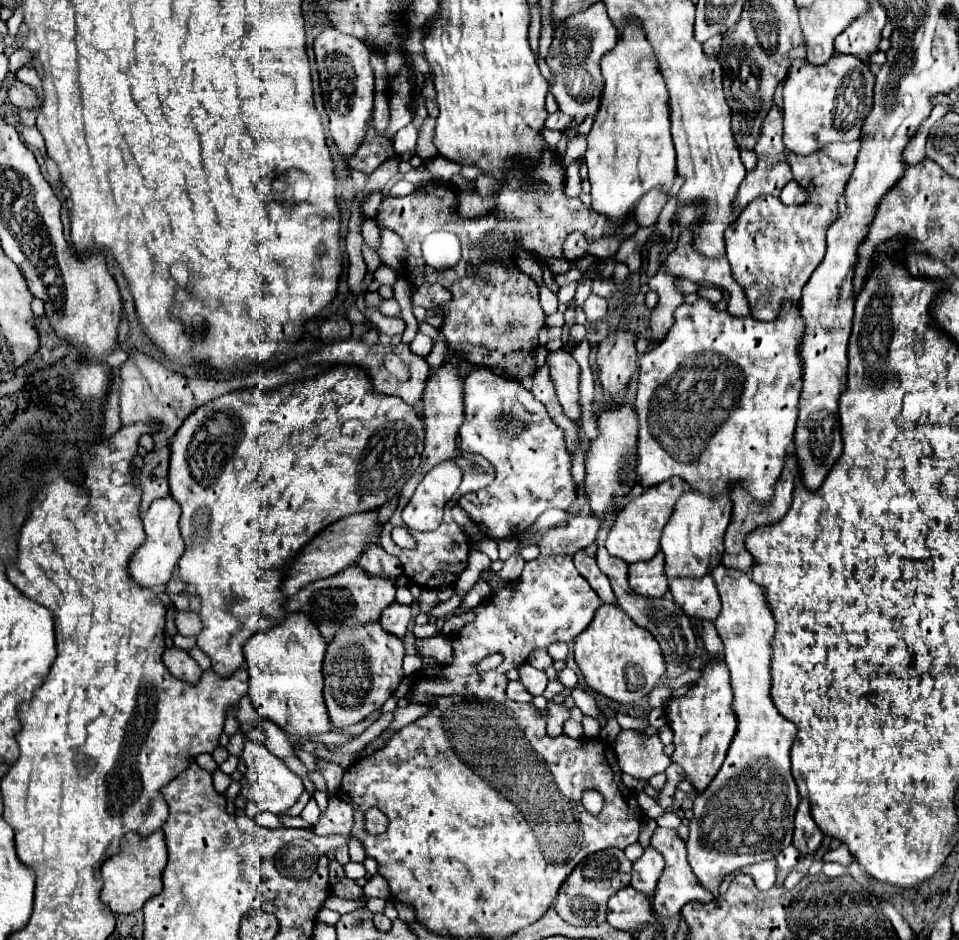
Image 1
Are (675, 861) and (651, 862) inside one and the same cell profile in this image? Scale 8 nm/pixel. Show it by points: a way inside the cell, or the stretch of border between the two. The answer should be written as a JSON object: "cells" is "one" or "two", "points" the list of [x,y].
{"cells":"two","points":[[650,845],[656,848],[665,859],[663,873],[659,878],[656,892],[652,897]]}

